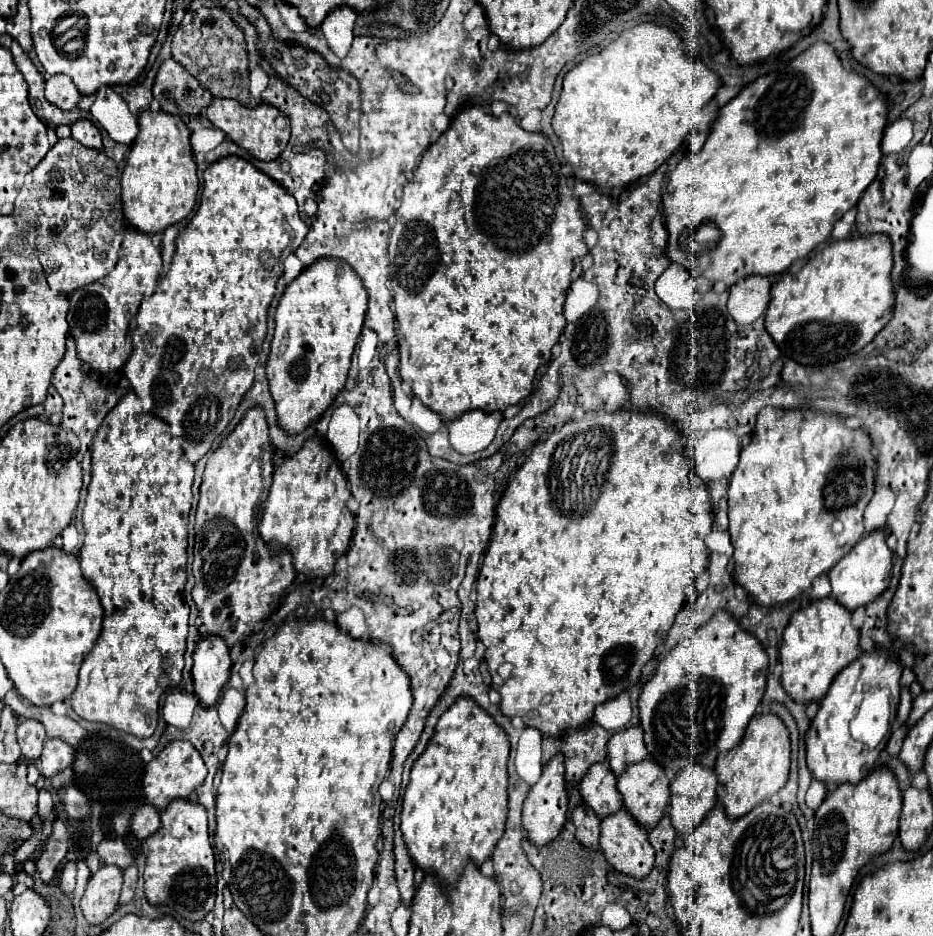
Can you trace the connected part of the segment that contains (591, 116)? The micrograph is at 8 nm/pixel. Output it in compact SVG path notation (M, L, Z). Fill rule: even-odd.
M639 23L565 75L553 115L553 131L563 145L563 155L573 169L573 177L593 183L599 189L627 187L653 175L667 161L693 131L693 123L699 123L703 107L721 87L719 77L699 57L691 58L688 54L685 43L671 29L655 23Z

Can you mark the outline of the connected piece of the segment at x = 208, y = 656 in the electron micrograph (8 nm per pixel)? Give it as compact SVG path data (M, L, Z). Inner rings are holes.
M205 637L193 653L193 689L201 707L213 707L229 681L231 657L221 637Z

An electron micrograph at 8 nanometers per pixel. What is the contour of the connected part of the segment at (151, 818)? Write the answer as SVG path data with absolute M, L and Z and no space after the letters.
M143 803L131 819L131 831L137 839L147 839L159 829L159 825L159 811L149 803Z

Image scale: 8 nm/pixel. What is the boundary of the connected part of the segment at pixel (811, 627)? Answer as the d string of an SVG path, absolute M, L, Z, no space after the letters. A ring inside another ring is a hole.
M831 597L813 601L791 617L789 627L783 633L779 649L779 661L783 671L781 685L785 693L797 703L807 705L811 701L821 701L837 673L853 663L859 655L859 631L851 625L851 611L847 611Z

